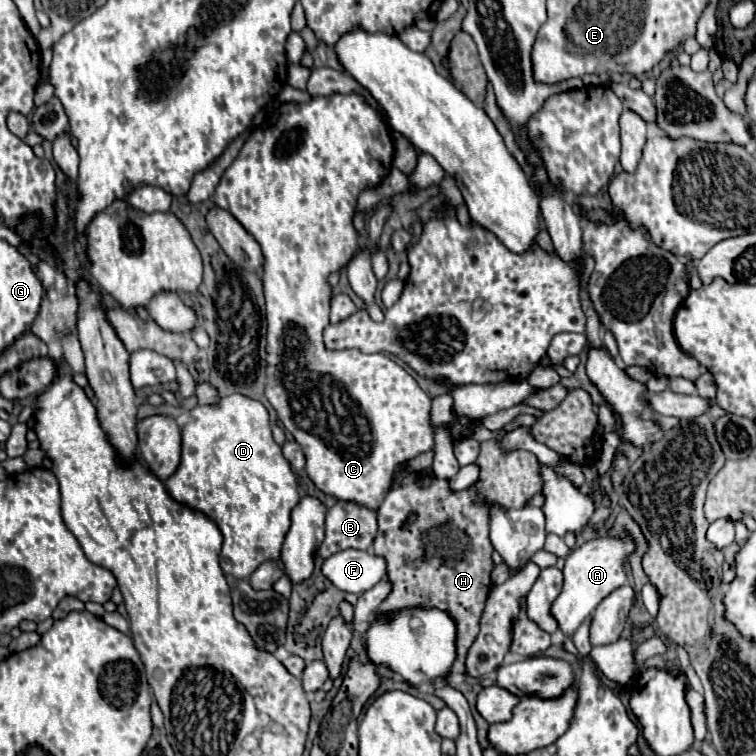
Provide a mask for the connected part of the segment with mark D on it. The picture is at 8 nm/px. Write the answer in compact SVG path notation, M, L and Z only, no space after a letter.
M241 394L225 396L215 406L197 406L191 412L191 420L183 428L183 452L177 472L165 482L167 492L179 504L199 510L211 518L223 534L223 548L219 564L225 574L243 580L251 576L263 562L279 560L283 538L289 530L291 510L299 504L297 478L275 444L269 426L267 408Z

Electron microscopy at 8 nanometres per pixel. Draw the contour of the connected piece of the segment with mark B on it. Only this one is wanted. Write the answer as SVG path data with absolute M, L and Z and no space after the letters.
M335 502L327 512L325 540L319 548L321 558L347 548L367 550L377 536L377 512L355 502Z

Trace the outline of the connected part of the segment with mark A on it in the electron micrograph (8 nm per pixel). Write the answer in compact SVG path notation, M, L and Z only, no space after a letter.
M595 538L585 542L581 548L573 550L565 558L563 568L563 588L561 594L551 604L551 616L557 620L559 630L565 636L573 636L573 632L591 616L591 612L599 606L599 602L609 596L613 590L627 584L627 574L623 570L623 560L635 550L631 540L623 538Z

